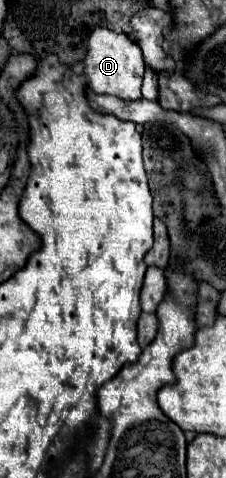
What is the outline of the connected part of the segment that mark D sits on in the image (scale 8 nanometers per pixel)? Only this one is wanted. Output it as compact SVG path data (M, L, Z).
M94 28L94 32L88 38L88 54L84 58L86 64L86 78L88 86L96 94L112 94L122 100L138 100L140 86L142 86L142 76L144 76L144 58L142 50L134 40L130 40L126 34L118 34L110 28Z

